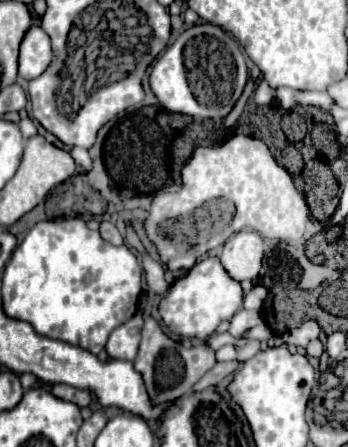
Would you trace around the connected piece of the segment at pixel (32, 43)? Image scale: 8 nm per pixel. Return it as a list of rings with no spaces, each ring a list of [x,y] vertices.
[[[33,25],[21,43],[19,75],[27,81],[35,79],[49,67],[51,59],[53,59],[53,53],[51,53],[49,35],[41,27]]]

